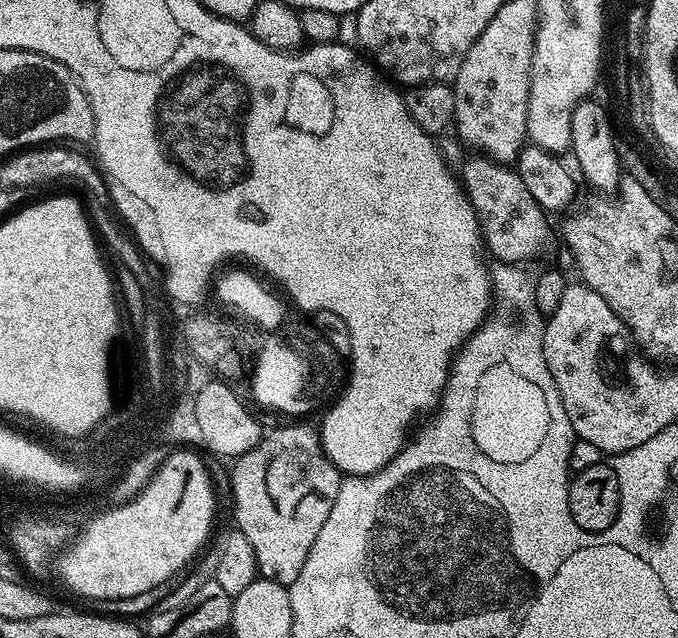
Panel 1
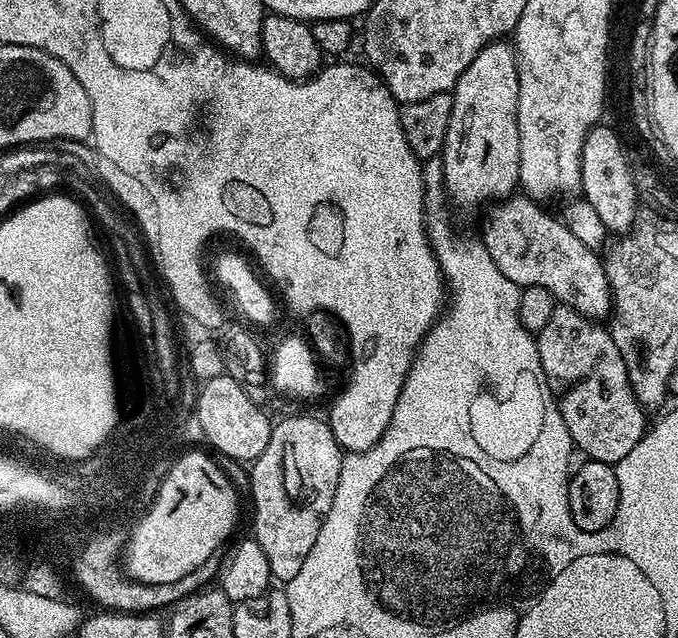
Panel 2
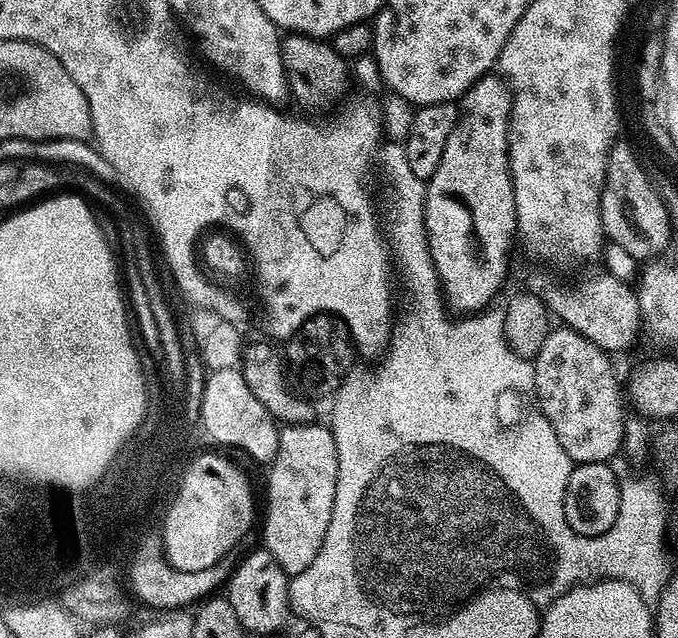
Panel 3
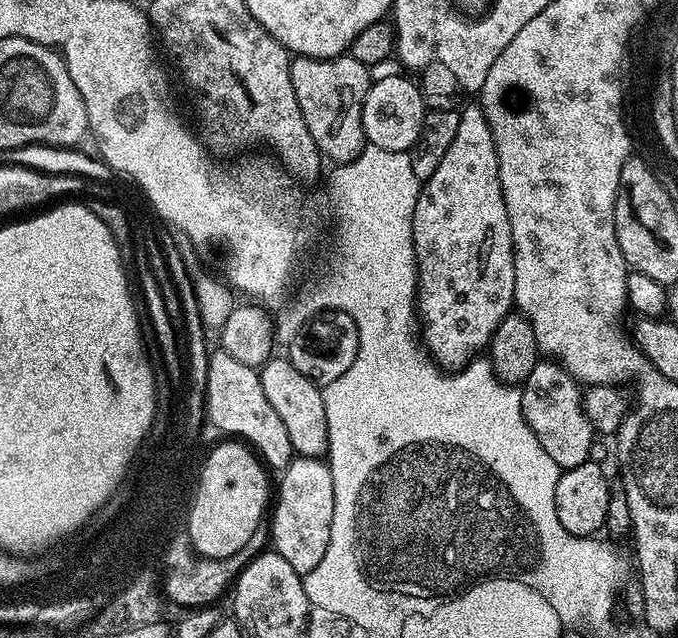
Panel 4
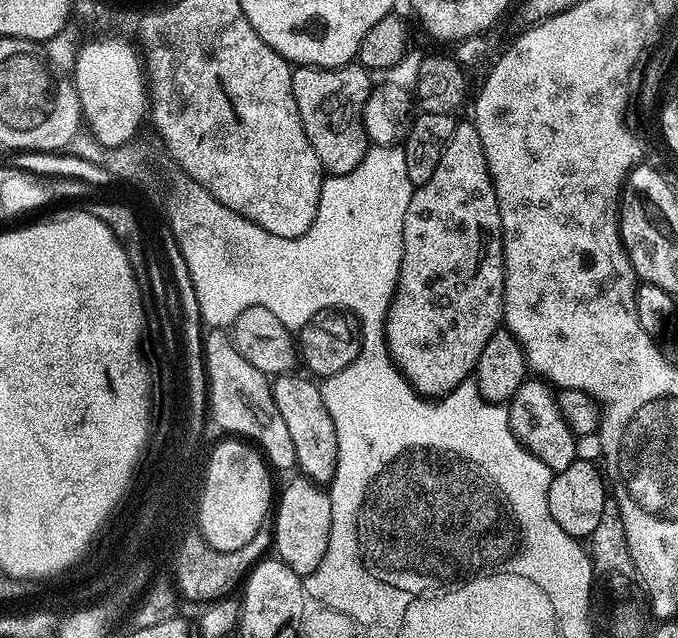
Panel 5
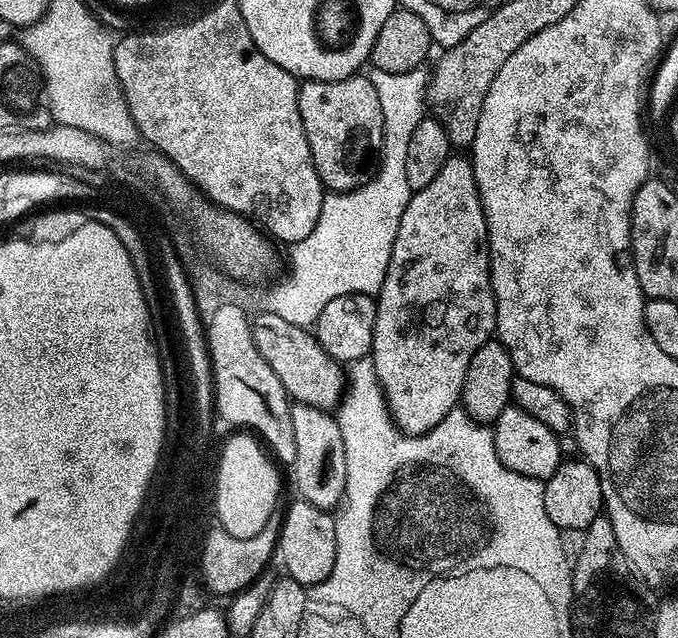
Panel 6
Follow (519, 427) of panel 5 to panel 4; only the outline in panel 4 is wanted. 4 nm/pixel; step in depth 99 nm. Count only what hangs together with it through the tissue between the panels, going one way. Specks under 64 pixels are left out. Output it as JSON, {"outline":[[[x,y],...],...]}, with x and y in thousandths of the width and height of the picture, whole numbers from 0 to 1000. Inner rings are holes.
{"outline":[[[798,563],[788,580],[782,580],[782,592],[773,596],[767,622],[770,649],[788,687],[799,693],[799,705],[817,718],[824,734],[830,737],[869,726],[876,672],[861,647],[857,603],[832,575],[813,563]]]}

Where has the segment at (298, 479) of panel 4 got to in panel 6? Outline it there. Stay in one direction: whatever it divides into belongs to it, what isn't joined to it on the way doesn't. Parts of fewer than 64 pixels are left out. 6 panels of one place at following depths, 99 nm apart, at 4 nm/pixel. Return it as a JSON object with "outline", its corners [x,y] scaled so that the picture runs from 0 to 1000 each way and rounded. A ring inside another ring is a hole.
{"outline":[[[437,781],[425,796],[425,804],[416,809],[413,824],[413,843],[410,848],[410,865],[419,870],[419,890],[423,908],[440,912],[450,918],[473,915],[487,906],[487,893],[493,893],[493,875],[496,873],[496,809],[488,801],[478,801],[457,787]]]}

